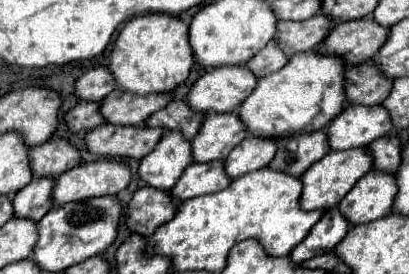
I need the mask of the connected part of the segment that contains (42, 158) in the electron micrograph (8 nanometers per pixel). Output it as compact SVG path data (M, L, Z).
M49 140L29 150L33 178L57 178L79 164L79 152L65 140Z

